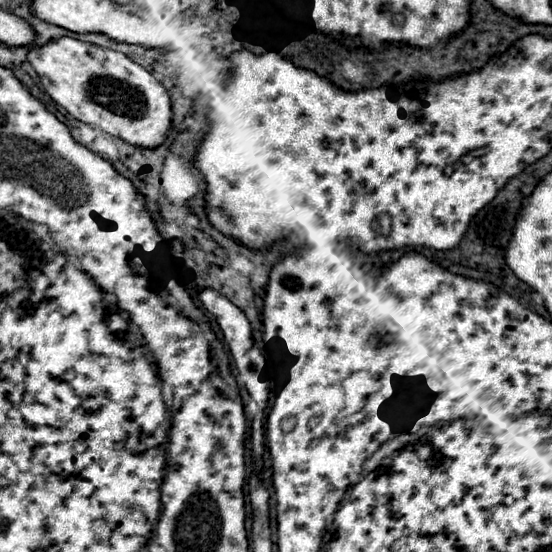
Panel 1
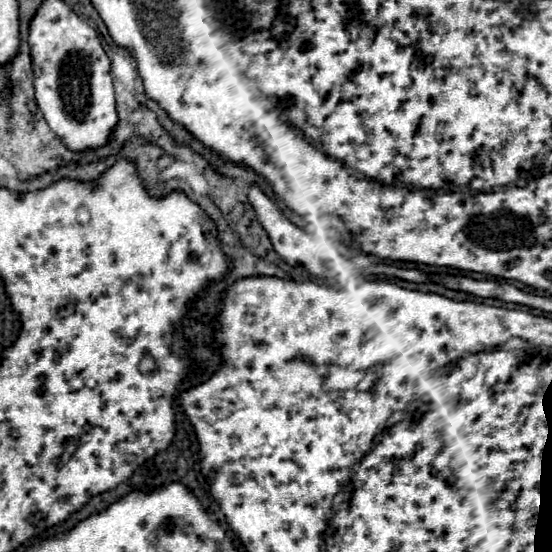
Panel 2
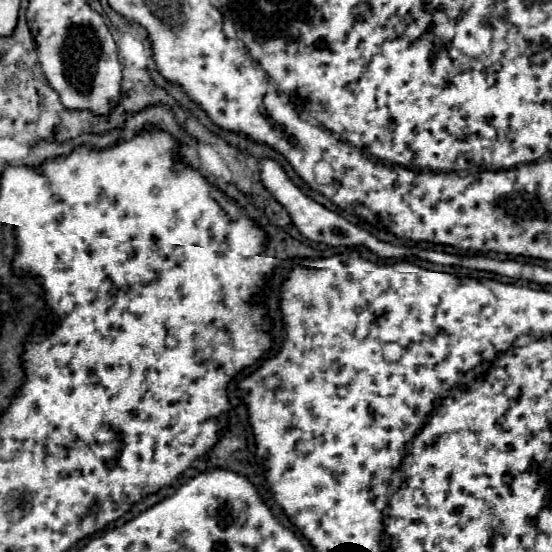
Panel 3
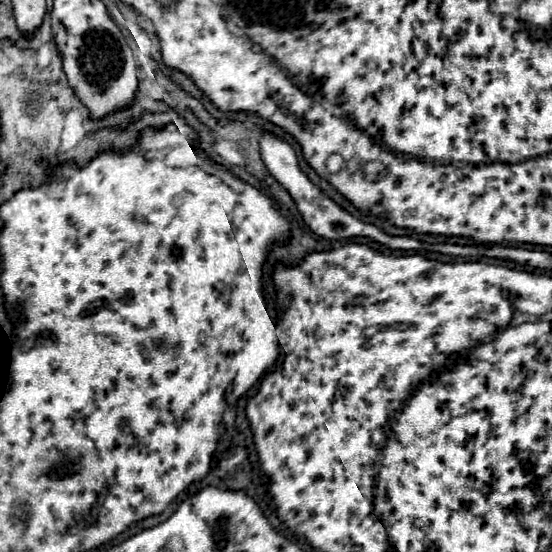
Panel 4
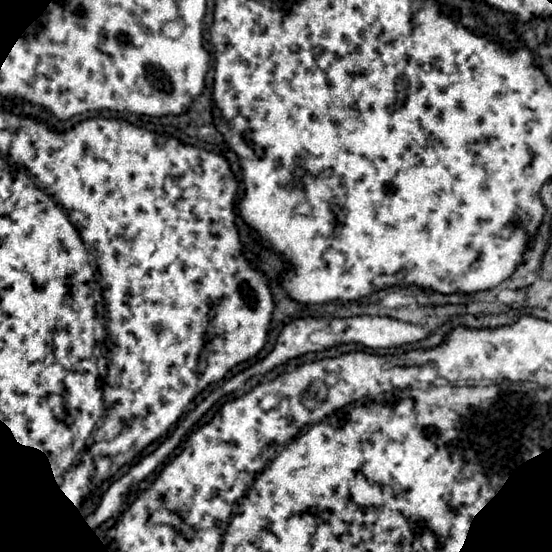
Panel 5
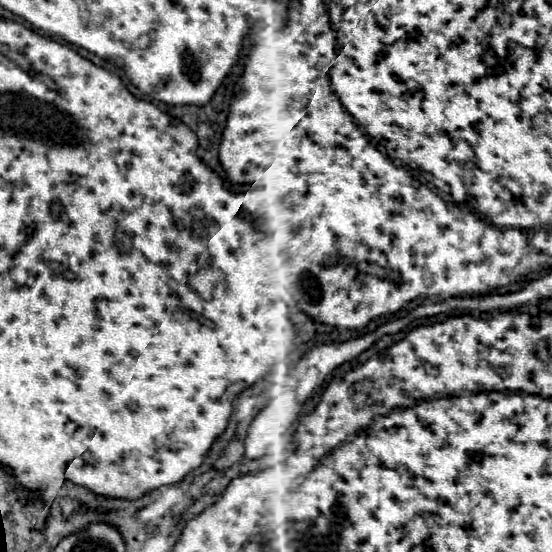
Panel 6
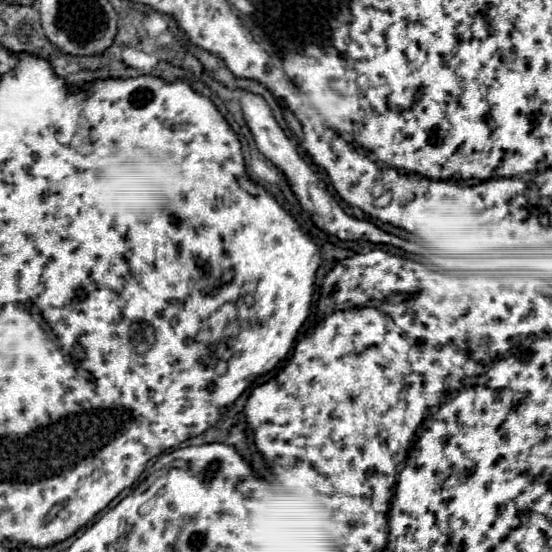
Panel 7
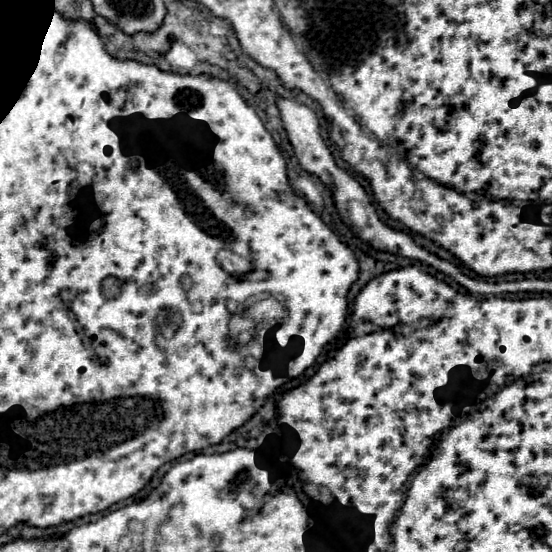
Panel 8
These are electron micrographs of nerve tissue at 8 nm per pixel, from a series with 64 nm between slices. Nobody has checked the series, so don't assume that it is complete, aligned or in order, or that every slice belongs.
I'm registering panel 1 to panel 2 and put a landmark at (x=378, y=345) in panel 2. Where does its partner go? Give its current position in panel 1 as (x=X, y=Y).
(x=316, y=421)

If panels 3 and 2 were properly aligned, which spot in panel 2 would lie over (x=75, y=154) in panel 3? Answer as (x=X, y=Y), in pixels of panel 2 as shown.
(x=61, y=171)

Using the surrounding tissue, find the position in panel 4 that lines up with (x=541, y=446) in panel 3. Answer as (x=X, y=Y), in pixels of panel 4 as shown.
(x=524, y=431)

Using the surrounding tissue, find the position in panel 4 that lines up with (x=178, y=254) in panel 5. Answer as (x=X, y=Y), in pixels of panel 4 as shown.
(x=331, y=357)

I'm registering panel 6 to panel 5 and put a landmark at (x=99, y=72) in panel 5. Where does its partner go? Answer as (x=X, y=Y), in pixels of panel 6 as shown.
(x=213, y=6)

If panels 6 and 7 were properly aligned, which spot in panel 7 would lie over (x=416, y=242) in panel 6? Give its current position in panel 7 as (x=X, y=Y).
(x=447, y=320)

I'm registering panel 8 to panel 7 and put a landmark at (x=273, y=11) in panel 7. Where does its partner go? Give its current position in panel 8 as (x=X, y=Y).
(x=325, y=29)

